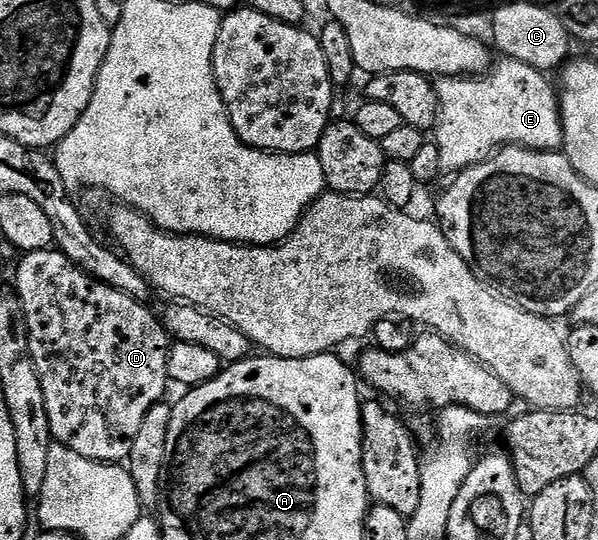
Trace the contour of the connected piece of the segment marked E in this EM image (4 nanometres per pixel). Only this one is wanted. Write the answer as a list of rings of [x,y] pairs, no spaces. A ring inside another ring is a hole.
[[[505,58],[500,62],[502,64],[494,63],[488,72],[479,76],[450,76],[436,81],[439,112],[435,142],[439,146],[439,162],[446,173],[456,174],[482,164],[494,152],[510,146],[533,148],[536,152],[555,152],[565,143],[559,92],[553,89],[550,77],[518,60]]]

